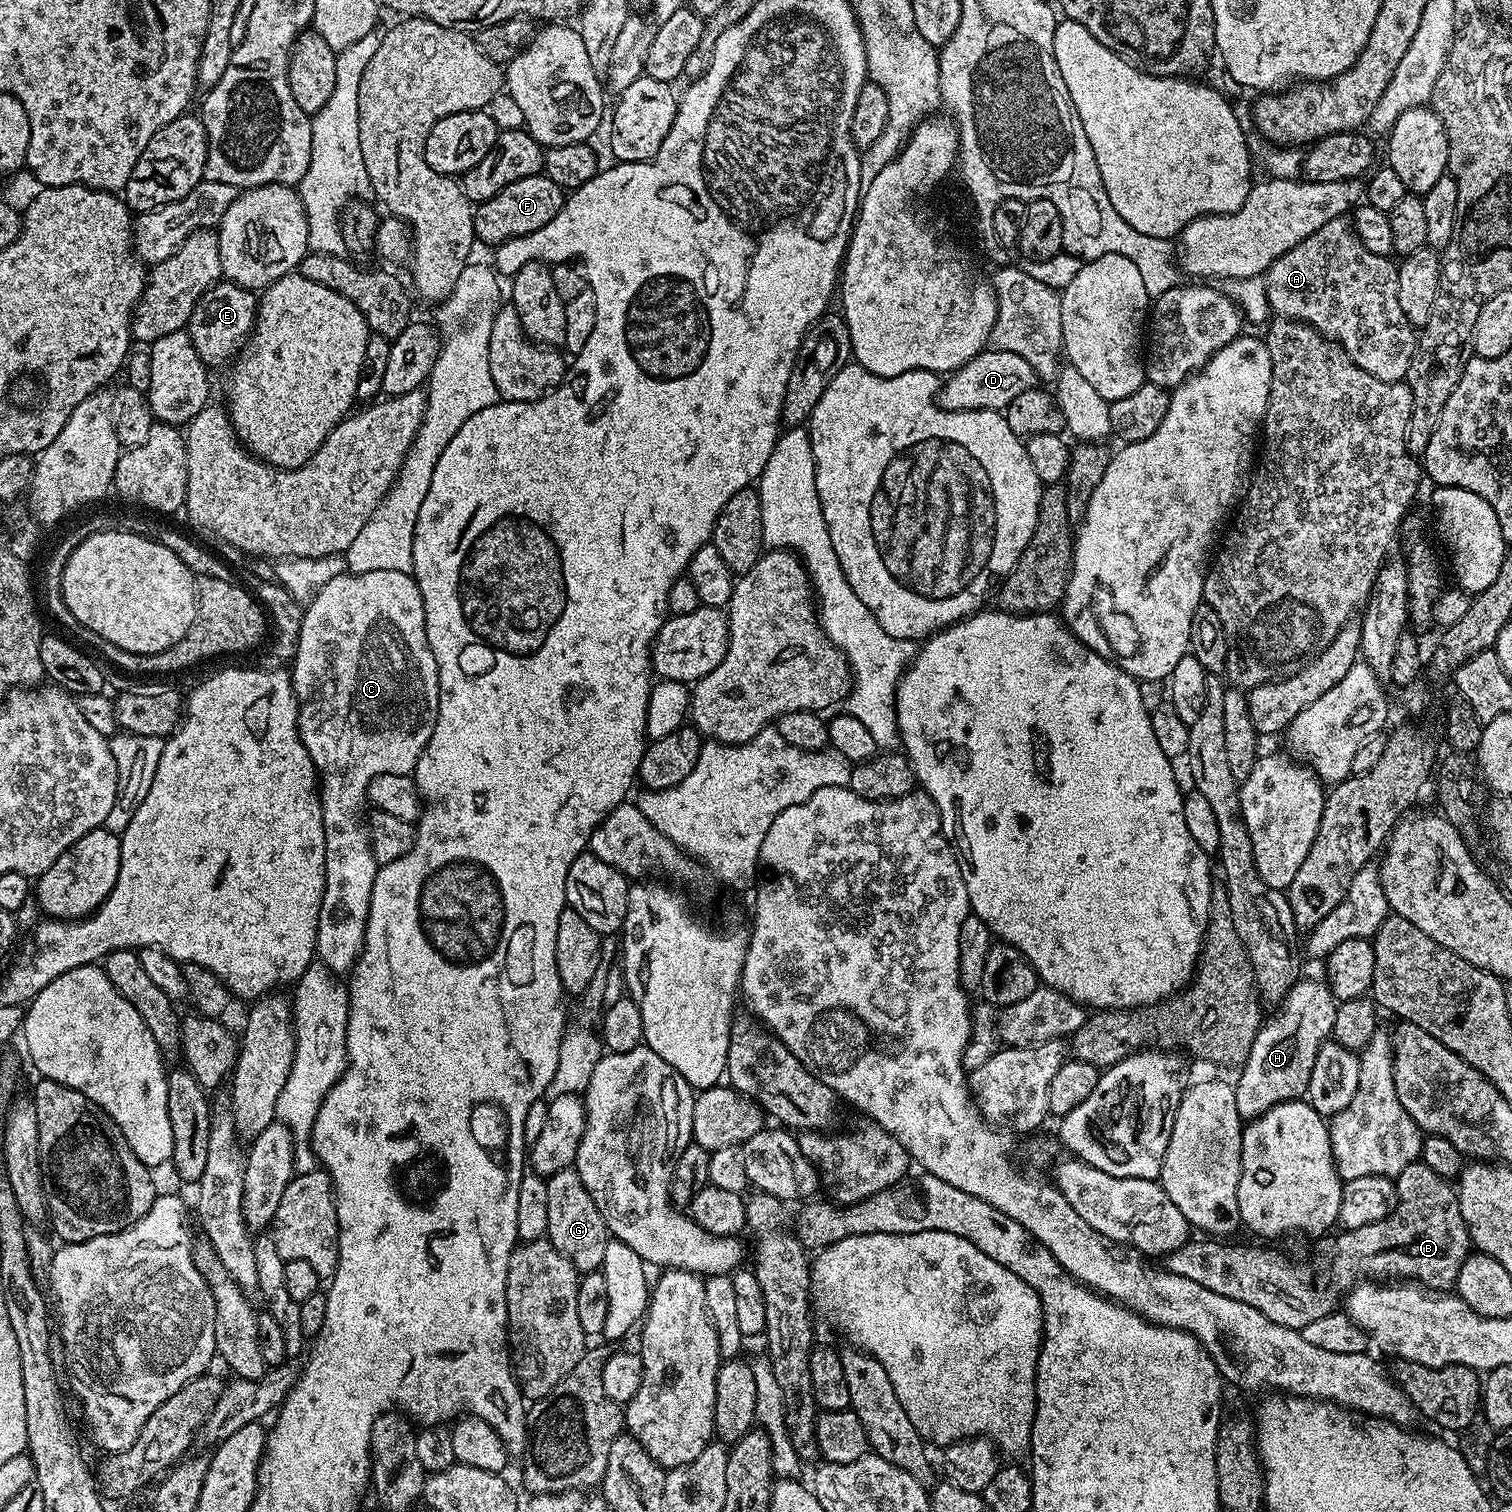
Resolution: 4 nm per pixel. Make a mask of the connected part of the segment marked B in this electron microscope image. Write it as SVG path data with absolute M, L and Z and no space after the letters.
M1417 1162L1406 1166L1406 1170L1402 1170L1402 1174L1395 1177L1396 1198L1392 1213L1385 1220L1374 1222L1370 1226L1362 1226L1361 1228L1353 1228L1351 1230L1341 1231L1340 1237L1332 1244L1333 1256L1326 1249L1320 1248L1313 1254L1309 1260L1292 1261L1290 1257L1283 1256L1280 1252L1275 1252L1272 1248L1247 1248L1244 1244L1228 1244L1232 1242L1221 1242L1216 1238L1200 1238L1204 1240L1189 1239L1188 1243L1183 1244L1178 1250L1174 1250L1168 1256L1163 1257L1163 1267L1174 1274L1182 1274L1182 1278L1190 1278L1190 1282L1198 1282L1198 1286L1206 1286L1206 1290L1214 1290L1214 1294L1222 1294L1225 1298L1234 1298L1238 1302L1246 1302L1246 1306L1254 1306L1254 1310L1258 1310L1262 1314L1266 1314L1266 1318L1270 1318L1270 1322L1278 1322L1278 1326L1286 1326L1287 1328L1295 1328L1297 1330L1310 1326L1310 1322L1316 1321L1317 1318L1326 1318L1326 1314L1337 1311L1339 1302L1342 1297L1349 1291L1348 1284L1348 1268L1352 1272L1365 1272L1365 1277L1375 1278L1377 1281L1384 1282L1387 1276L1413 1276L1413 1281L1419 1282L1428 1290L1448 1290L1453 1287L1458 1278L1458 1274L1462 1270L1462 1262L1466 1262L1466 1258L1470 1254L1470 1241L1468 1238L1468 1227L1460 1213L1460 1197L1457 1189L1453 1187L1447 1180L1443 1180L1438 1174L1434 1174L1434 1170L1430 1170L1430 1166L1426 1166L1423 1162Z

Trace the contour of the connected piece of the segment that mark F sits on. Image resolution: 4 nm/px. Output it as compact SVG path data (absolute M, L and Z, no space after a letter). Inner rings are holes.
M537 174L522 178L494 194L494 198L481 200L475 205L472 217L477 241L485 240L489 246L495 246L510 238L542 230L542 226L546 226L546 222L550 222L550 218L562 210L565 199L565 189L559 188L548 176Z

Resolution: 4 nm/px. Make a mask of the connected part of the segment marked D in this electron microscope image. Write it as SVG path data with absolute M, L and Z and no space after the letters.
M1001 348L979 352L977 356L970 358L970 362L957 368L945 380L948 381L941 388L939 385L938 388L938 403L948 412L977 412L983 408L991 412L1004 410L1007 409L1010 402L1014 402L1014 398L1018 398L1018 394L1035 388L1038 384L1036 371L1030 366L1030 362L1026 362L1026 358L1022 358L1018 354L1010 354Z

